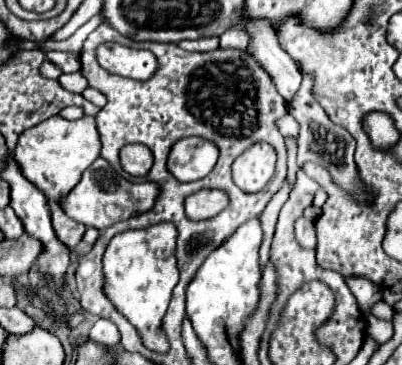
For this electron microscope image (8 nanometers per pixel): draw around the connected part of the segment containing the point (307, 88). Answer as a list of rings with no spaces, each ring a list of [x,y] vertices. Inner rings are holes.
[[[295,61],[295,65],[299,67],[301,75],[303,75],[303,83],[301,83],[301,93],[297,93],[297,101],[293,101],[293,105],[289,105],[289,113],[299,121],[301,131],[299,131],[299,139],[297,139],[297,153],[303,153],[305,161],[313,161],[313,133],[345,133],[343,127],[335,125],[327,113],[323,111],[323,107],[317,103],[315,95],[313,95],[313,77],[309,77],[309,73],[303,73],[299,61]]]

